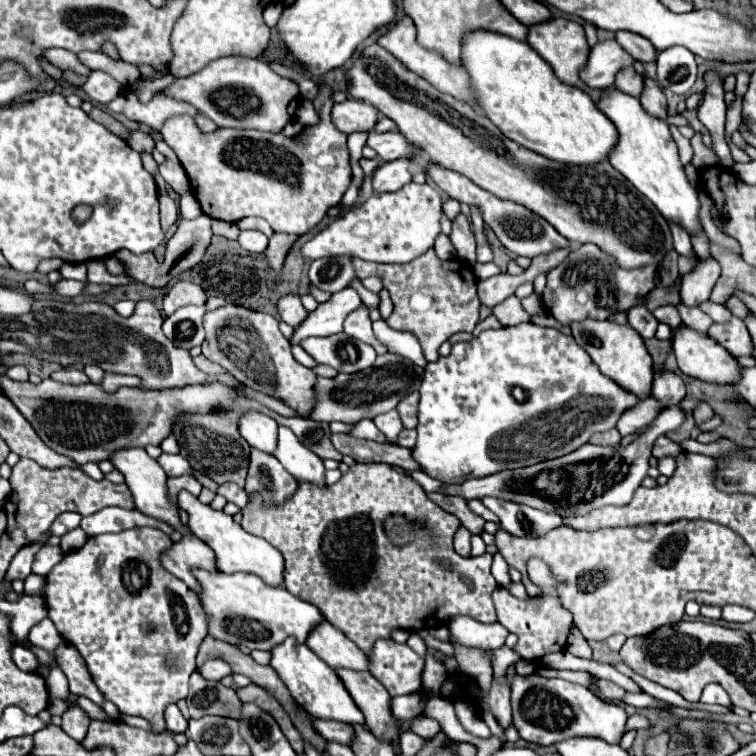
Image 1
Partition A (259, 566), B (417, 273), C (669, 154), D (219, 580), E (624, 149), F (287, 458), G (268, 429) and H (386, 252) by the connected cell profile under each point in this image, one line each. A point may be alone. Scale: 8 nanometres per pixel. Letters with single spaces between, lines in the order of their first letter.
A
B
C E
D
F
G
H

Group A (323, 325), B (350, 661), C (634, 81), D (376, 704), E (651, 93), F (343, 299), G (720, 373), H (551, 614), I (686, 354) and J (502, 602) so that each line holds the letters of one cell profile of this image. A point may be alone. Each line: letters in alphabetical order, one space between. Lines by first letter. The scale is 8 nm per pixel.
A F
B
C
D
E
G I
H J

